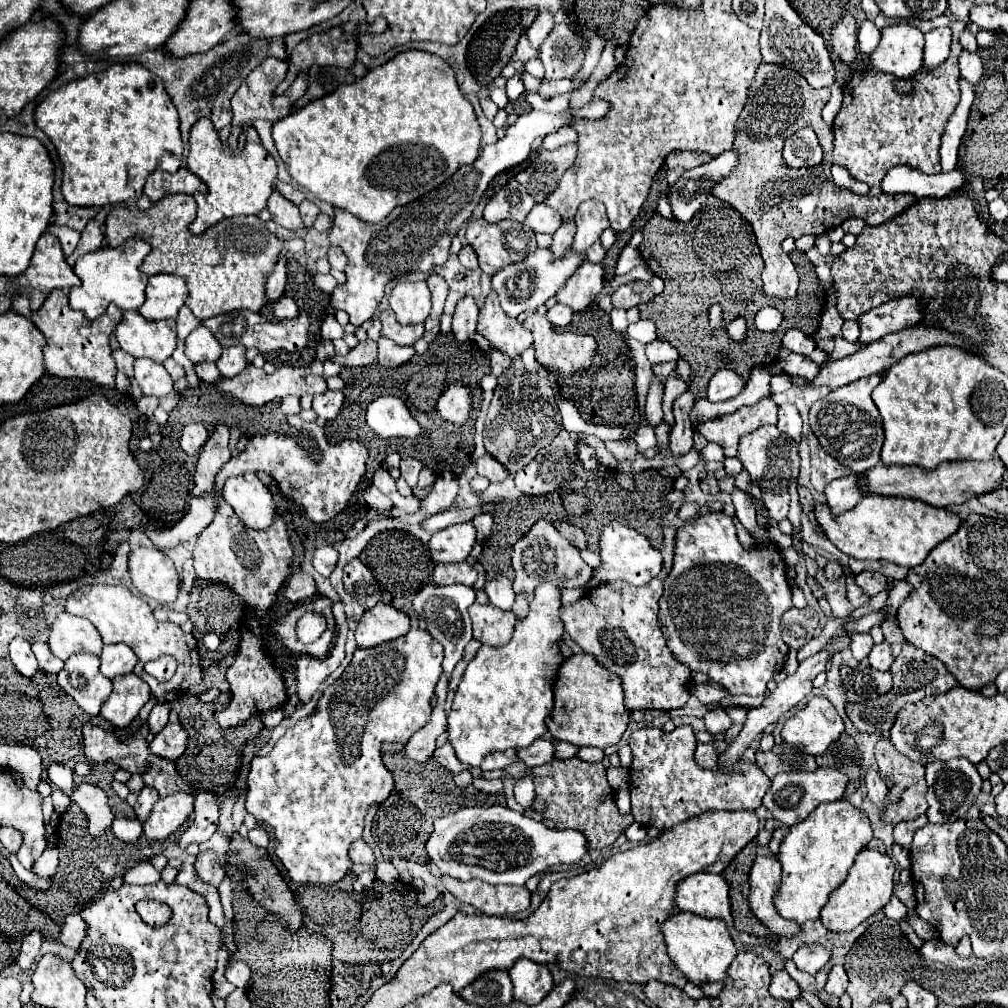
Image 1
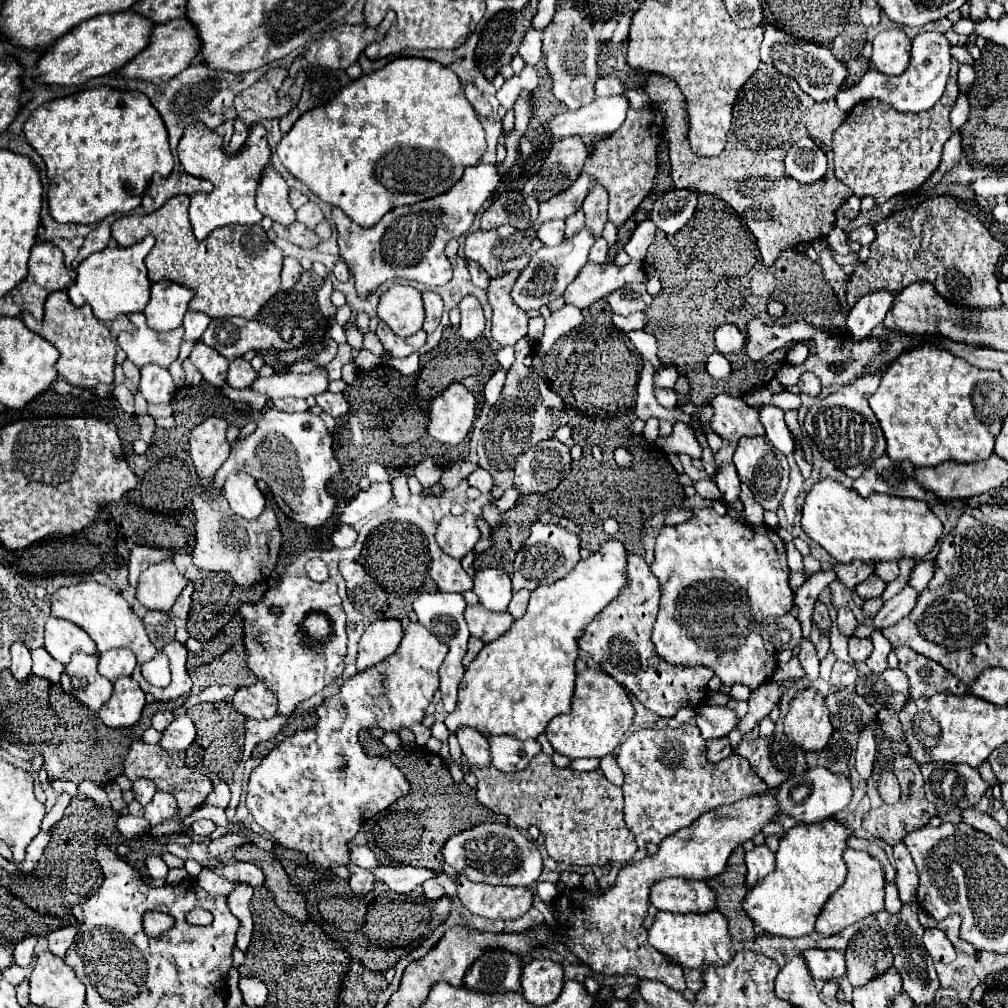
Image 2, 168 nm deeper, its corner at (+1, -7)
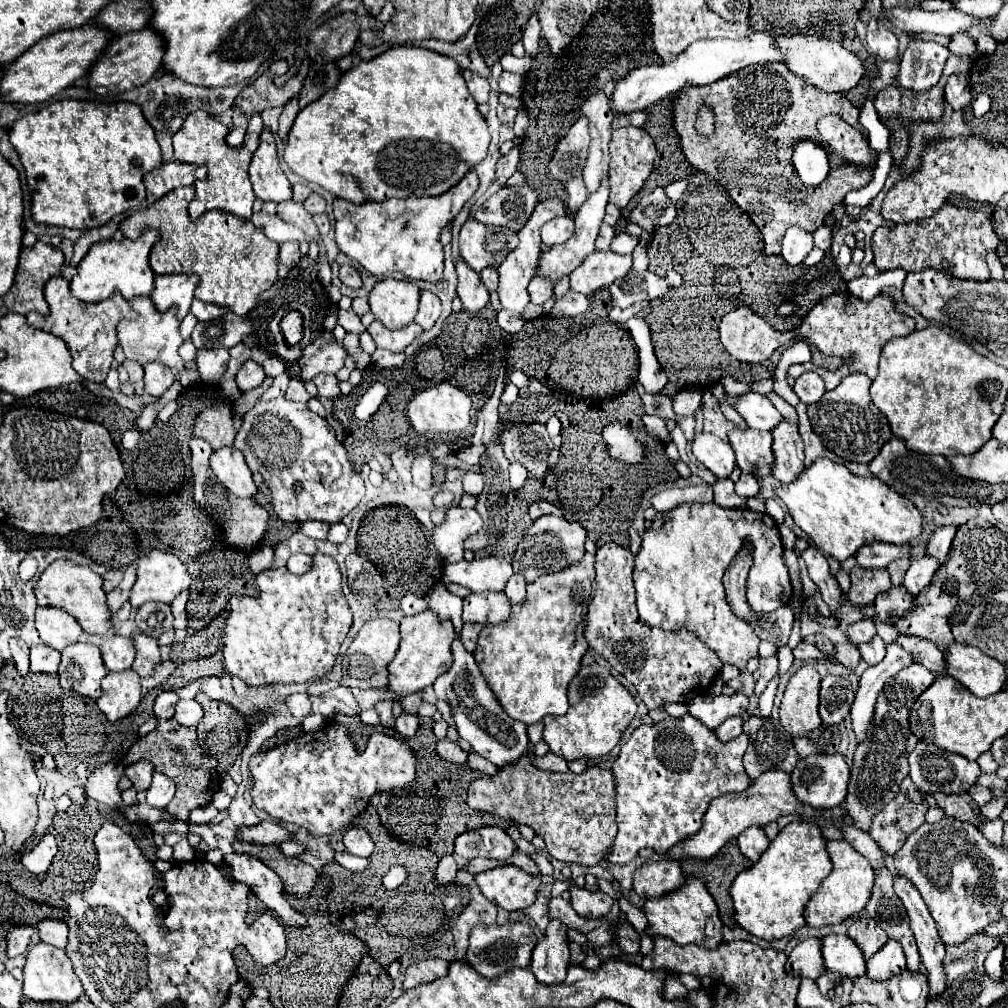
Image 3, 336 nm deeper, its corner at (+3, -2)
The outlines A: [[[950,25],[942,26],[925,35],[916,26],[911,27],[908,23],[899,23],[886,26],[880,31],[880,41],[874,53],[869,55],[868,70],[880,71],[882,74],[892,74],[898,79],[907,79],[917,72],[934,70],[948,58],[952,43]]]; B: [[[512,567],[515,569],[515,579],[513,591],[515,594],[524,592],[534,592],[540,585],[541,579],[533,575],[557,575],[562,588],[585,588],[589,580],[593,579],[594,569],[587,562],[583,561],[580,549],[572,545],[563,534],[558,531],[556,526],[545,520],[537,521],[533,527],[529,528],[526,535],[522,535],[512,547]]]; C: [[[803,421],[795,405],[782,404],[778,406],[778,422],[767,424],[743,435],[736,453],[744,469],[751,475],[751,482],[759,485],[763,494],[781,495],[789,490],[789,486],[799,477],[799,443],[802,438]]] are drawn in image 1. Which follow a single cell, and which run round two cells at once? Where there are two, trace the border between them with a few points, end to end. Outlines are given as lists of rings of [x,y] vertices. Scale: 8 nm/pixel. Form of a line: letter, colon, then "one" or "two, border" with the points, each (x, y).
A: two, border (924, 35), (921, 60), (922, 70)
B: one
C: two, border (776, 424), (775, 426), (779, 430), (798, 444)

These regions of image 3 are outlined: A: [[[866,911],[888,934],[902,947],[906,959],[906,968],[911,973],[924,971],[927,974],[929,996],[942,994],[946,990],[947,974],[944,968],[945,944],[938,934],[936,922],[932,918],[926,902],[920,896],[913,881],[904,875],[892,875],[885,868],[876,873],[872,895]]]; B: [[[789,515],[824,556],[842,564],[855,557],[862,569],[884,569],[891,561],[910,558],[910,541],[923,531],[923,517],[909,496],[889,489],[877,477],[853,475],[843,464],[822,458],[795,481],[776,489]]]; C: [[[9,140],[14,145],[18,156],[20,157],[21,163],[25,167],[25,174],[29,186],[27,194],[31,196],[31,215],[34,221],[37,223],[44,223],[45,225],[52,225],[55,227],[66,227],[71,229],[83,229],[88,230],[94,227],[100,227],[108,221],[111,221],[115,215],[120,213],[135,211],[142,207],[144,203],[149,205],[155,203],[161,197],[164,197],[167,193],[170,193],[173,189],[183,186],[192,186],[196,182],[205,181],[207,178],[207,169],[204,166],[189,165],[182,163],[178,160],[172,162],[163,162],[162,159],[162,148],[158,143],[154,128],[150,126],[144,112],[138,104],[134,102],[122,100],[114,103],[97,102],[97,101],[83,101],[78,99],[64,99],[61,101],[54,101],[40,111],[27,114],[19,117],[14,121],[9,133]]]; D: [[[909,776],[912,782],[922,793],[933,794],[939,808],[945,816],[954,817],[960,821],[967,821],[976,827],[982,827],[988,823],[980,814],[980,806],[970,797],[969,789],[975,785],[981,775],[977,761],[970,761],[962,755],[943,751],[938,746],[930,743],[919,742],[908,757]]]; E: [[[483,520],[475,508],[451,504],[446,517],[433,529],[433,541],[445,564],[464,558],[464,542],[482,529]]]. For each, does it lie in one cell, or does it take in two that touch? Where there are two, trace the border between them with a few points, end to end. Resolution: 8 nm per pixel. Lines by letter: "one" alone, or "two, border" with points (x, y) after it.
A: two, border (893, 875), (892, 890), (900, 899), (907, 914), (909, 928), (917, 947), (922, 970)
B: two, border (909, 544), (898, 545), (874, 541), (862, 546), (853, 556)
C: two, border (163, 162), (157, 168), (150, 170), (142, 178), (145, 202)
D: two, border (968, 792), (962, 791), (950, 794), (935, 792), (933, 794)
E: one

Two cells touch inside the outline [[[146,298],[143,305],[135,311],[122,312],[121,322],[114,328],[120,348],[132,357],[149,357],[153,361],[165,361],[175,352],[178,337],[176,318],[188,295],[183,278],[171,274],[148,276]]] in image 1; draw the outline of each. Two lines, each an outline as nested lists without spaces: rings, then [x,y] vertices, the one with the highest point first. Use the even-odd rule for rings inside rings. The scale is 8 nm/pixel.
[[[171,274],[148,276],[146,298],[137,313],[147,321],[176,319],[188,295],[183,278]]]
[[[135,311],[122,312],[114,332],[123,351],[132,357],[149,357],[153,361],[172,357],[178,343],[176,319],[147,321]]]

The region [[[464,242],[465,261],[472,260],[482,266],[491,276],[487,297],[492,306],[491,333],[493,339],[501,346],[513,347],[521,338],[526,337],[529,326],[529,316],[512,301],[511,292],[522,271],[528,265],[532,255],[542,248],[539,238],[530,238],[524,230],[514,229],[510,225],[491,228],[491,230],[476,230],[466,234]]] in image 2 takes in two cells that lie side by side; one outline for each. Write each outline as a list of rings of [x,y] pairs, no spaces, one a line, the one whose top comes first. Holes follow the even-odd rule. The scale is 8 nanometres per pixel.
[[[510,225],[491,228],[491,230],[476,230],[466,234],[464,242],[465,261],[472,260],[482,266],[491,278],[497,278],[512,271],[522,271],[528,265],[532,255],[542,248],[539,238],[530,238],[524,230],[514,229]]]
[[[512,271],[497,278],[491,278],[487,289],[489,305],[492,306],[491,333],[501,346],[513,347],[526,337],[529,316],[512,301],[511,292],[520,273]]]

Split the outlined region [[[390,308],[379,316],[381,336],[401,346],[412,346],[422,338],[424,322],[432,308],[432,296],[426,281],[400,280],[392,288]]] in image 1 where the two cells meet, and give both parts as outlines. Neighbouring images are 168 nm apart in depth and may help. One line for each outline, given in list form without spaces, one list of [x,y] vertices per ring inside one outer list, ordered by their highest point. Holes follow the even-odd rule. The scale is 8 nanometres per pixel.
[[[400,280],[392,288],[389,305],[397,321],[403,325],[424,323],[432,308],[432,296],[426,281]]]
[[[391,308],[385,309],[379,316],[381,320],[381,336],[387,337],[401,346],[412,346],[417,339],[422,338],[424,333],[424,323],[415,325],[403,325],[397,321],[397,316]]]

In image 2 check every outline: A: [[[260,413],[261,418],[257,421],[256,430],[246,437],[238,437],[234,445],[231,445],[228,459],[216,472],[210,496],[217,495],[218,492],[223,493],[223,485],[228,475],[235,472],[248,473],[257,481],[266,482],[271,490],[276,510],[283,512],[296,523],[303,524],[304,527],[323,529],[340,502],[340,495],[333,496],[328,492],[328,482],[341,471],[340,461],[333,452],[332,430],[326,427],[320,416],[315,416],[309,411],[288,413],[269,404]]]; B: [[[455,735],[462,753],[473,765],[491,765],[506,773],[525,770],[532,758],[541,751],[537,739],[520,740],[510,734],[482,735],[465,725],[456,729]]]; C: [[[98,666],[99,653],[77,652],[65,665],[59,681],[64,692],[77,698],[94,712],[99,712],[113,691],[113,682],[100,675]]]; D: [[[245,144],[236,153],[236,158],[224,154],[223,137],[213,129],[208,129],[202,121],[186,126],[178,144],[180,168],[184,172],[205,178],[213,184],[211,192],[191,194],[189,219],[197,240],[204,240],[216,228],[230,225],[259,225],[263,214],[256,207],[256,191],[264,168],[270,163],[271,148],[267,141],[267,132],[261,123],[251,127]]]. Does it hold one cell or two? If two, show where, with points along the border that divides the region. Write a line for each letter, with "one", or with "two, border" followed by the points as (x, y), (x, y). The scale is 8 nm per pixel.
A: one
B: two, border (485, 735), (488, 750), (491, 764)
C: one
D: one

